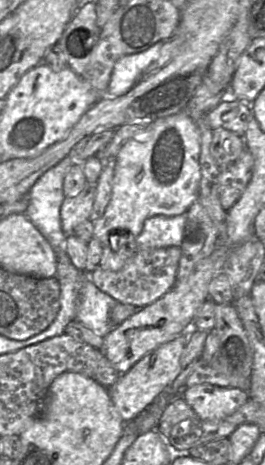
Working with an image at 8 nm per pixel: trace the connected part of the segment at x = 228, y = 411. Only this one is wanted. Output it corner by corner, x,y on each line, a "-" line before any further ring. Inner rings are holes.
198,384
185,387
181,396
206,421
219,421
233,414
248,399
248,392
239,388
220,387
211,384

